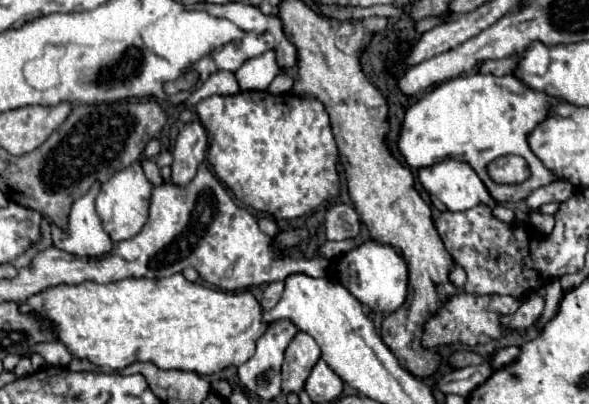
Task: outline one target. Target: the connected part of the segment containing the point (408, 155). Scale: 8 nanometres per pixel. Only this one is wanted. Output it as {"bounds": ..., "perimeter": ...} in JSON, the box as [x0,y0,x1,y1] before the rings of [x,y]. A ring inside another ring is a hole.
{"bounds":[397,74,557,206],"perimeter":[[[493,74],[459,76],[439,84],[407,108],[397,148],[409,168],[425,168],[445,158],[467,162],[499,204],[517,206],[535,188],[557,180],[555,174],[551,174],[551,170],[547,170],[527,146],[527,134],[543,120],[547,106],[551,106],[551,98],[547,98],[547,94],[539,94],[537,90],[527,88],[513,74],[503,78]],[[503,154],[517,154],[527,160],[531,174],[525,182],[505,186],[495,184],[487,176],[487,164]]]}

